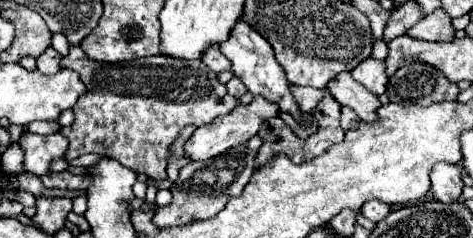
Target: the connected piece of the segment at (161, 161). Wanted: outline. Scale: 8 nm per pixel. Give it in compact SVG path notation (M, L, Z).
M70 45L70 53L62 57L60 65L76 71L88 89L74 107L74 123L58 129L70 141L66 159L76 159L84 153L96 153L100 157L116 159L136 173L144 173L152 179L166 179L166 165L172 157L172 143L188 125L202 127L220 115L228 115L234 107L240 105L240 101L226 91L226 85L218 81L218 75L196 59L180 61L176 57L156 55L122 63L98 63L90 61L80 47Z

